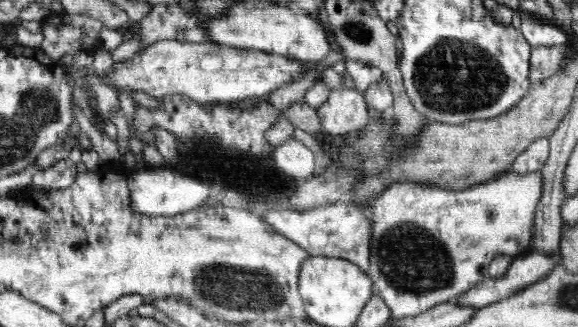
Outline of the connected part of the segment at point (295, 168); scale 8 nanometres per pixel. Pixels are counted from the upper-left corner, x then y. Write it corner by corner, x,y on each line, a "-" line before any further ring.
295,138
285,140
274,150
275,166
296,180
304,180
314,175
316,166
310,148

